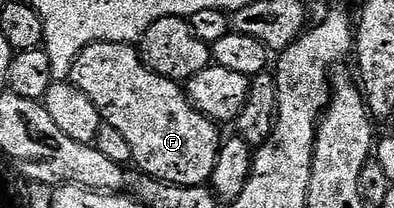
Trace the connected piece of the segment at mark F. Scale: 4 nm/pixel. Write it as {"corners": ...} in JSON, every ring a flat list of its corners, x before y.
{"corners":[[99,41,86,47,74,63,70,81,87,95,94,107,98,107,103,124,122,131,122,136,130,142,132,165,139,172,156,181,166,181,169,185,208,185,211,182,222,144,222,136,216,130,219,129,217,122,193,107,181,82,171,81,169,77,149,69,135,44]]}

